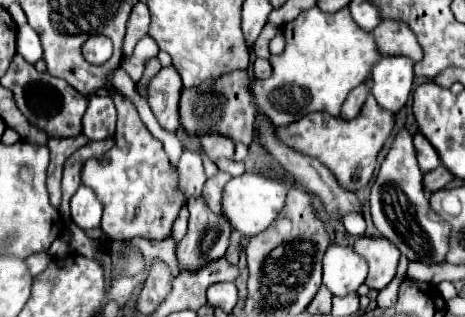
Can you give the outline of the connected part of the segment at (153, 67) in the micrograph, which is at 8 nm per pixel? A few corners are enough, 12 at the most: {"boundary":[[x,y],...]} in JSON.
{"boundary":[[152,58],[144,66],[144,76],[138,82],[138,90],[144,96],[144,86],[158,74],[162,64]]}

